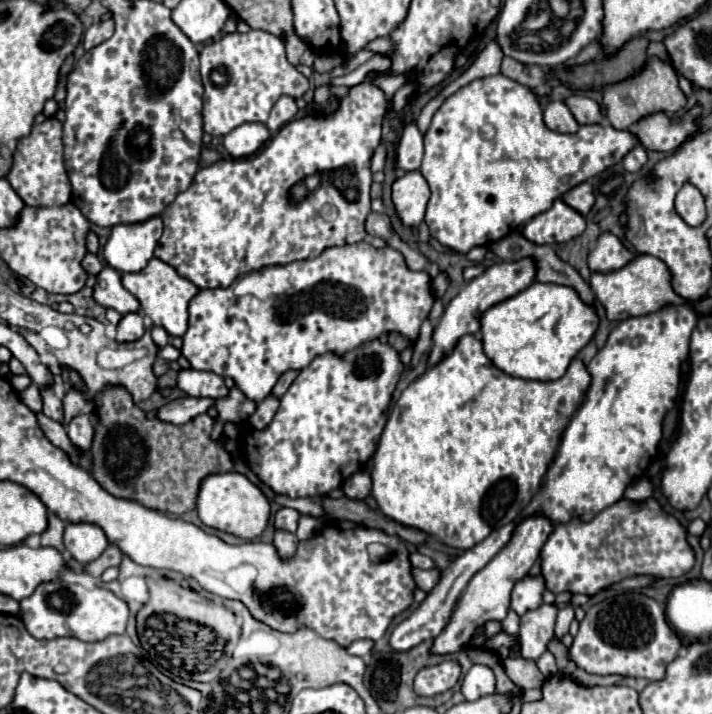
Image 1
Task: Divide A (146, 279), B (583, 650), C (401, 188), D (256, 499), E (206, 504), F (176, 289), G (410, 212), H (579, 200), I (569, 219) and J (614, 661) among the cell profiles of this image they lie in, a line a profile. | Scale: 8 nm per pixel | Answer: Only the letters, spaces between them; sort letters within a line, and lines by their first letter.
A F
B J
C G
D E
H
I

